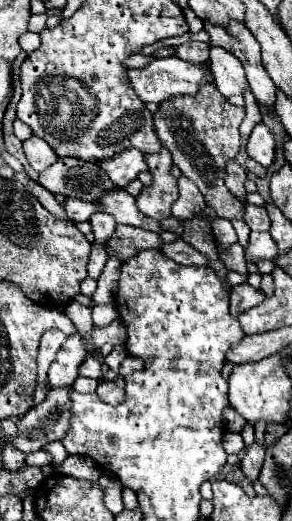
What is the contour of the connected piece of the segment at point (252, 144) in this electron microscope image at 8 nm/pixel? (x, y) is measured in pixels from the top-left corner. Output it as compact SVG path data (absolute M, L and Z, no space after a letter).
M258 123L246 143L246 153L248 157L256 159L262 167L270 167L274 163L274 153L276 153L276 141L274 141L274 135L272 131L264 125L264 123Z

